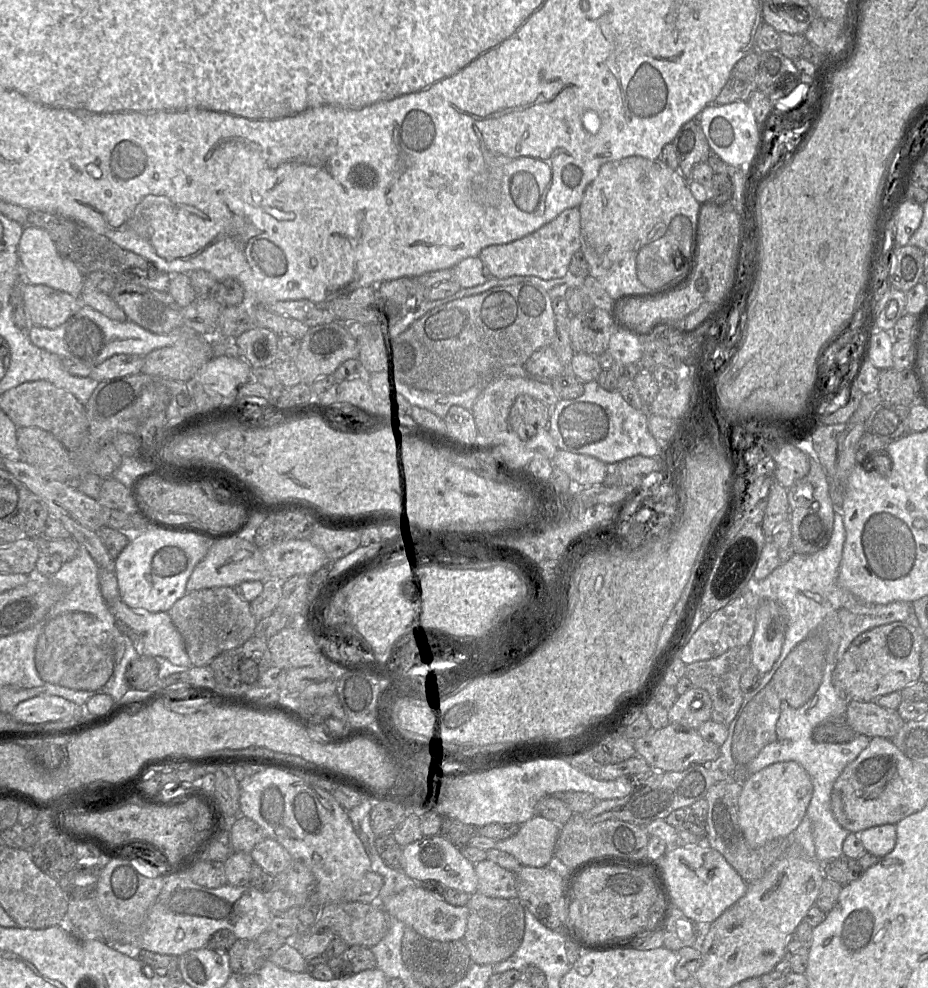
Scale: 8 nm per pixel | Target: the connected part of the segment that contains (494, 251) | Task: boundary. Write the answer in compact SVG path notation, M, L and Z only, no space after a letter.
M573 207L562 211L552 221L520 239L483 248L478 257L491 275L498 279L521 275L550 280L568 273L571 258L580 248L580 212L578 207Z

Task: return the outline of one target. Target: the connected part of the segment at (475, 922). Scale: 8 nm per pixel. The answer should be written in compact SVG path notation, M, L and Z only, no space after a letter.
M475 892L466 906L469 915L463 941L474 963L493 965L506 960L519 948L525 932L525 913L518 898L495 898Z

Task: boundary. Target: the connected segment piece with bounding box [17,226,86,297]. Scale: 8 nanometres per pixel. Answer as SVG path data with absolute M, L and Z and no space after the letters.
M34 226L24 227L17 252L21 266L21 277L25 281L33 285L46 285L80 297L86 276L79 271L71 260L58 252L51 236L45 229Z

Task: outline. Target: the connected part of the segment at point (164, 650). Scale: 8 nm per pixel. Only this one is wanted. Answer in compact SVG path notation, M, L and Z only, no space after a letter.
M121 599L108 605L120 622L120 630L127 628L141 637L142 654L161 656L174 665L192 667L184 639L167 612L134 610Z

